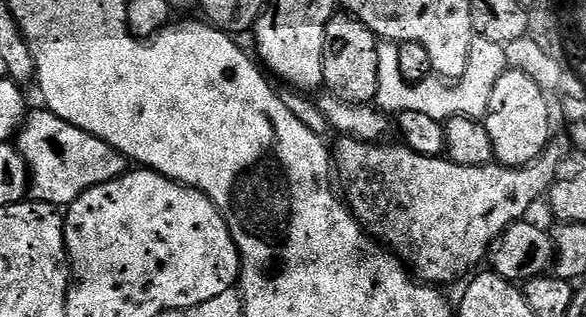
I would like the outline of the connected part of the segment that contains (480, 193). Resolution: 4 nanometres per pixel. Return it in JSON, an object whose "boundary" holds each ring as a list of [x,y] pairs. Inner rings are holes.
{"boundary":[[[343,137],[338,140],[340,143],[337,144],[336,147],[333,147],[333,171],[337,176],[337,187],[339,179],[340,188],[338,187],[338,190],[341,192],[342,198],[345,200],[347,207],[351,210],[351,214],[355,216],[355,220],[363,226],[364,231],[366,231],[372,239],[378,241],[382,246],[398,255],[399,258],[403,260],[404,264],[406,264],[422,282],[428,285],[444,285],[443,283],[457,282],[462,275],[468,274],[467,276],[470,276],[472,272],[480,266],[478,263],[481,262],[482,259],[484,262],[484,260],[488,258],[495,240],[502,235],[504,229],[509,225],[520,222],[520,220],[526,216],[523,214],[525,214],[542,195],[544,198],[544,196],[550,192],[552,183],[556,182],[557,176],[560,174],[560,172],[558,173],[559,166],[562,165],[563,158],[567,155],[567,147],[569,151],[568,140],[566,138],[563,139],[559,139],[559,137],[552,138],[546,149],[525,167],[504,167],[495,161],[484,167],[466,167],[465,165],[452,163],[451,160],[446,157],[413,153],[413,149],[404,147],[398,142],[395,142],[396,144],[391,143],[392,141],[366,143],[360,139]]]}

